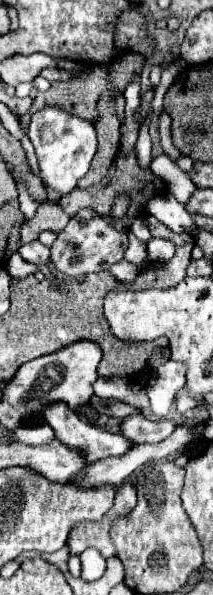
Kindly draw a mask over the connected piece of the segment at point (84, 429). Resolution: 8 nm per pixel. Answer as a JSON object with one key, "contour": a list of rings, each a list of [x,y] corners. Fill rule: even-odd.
{"contour":[[[50,404],[44,414],[56,438],[68,448],[78,450],[88,464],[100,458],[120,456],[128,448],[132,448],[132,444],[128,444],[124,436],[106,432],[104,428],[98,428],[88,422],[82,422],[66,404]]]}

